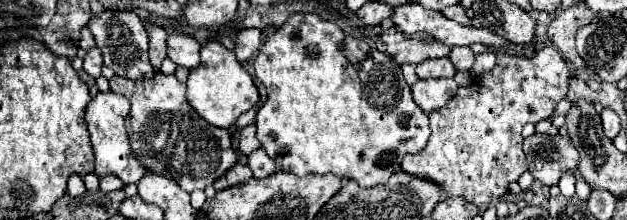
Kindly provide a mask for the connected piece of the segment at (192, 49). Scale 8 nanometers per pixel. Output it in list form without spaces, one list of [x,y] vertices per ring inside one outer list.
[[[171,33],[167,37],[167,57],[175,65],[183,65],[193,69],[199,65],[199,43],[193,35],[187,33]]]

